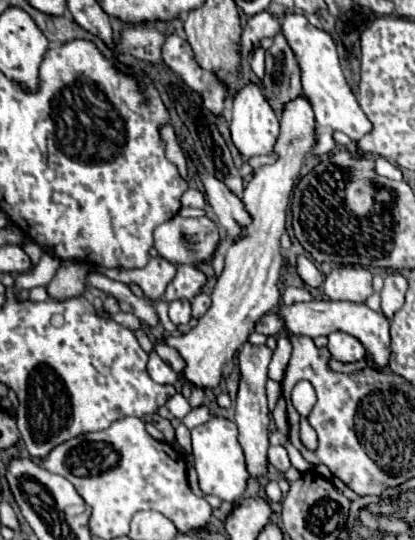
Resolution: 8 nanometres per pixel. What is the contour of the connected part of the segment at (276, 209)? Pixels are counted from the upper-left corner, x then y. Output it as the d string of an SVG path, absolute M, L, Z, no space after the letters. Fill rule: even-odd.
M304 96L284 104L280 114L280 136L274 144L276 162L254 170L252 180L244 188L242 202L252 216L252 224L248 226L248 234L242 240L236 240L226 254L226 266L212 292L210 310L188 334L166 338L166 342L178 350L186 364L178 376L178 384L174 384L176 392L180 392L184 384L202 388L204 392L218 388L226 364L234 360L236 350L240 350L248 334L254 332L254 322L278 306L280 292L276 284L282 268L280 236L284 234L286 208L290 202L288 198L294 182L298 180L302 164L316 146L316 128L312 106Z

